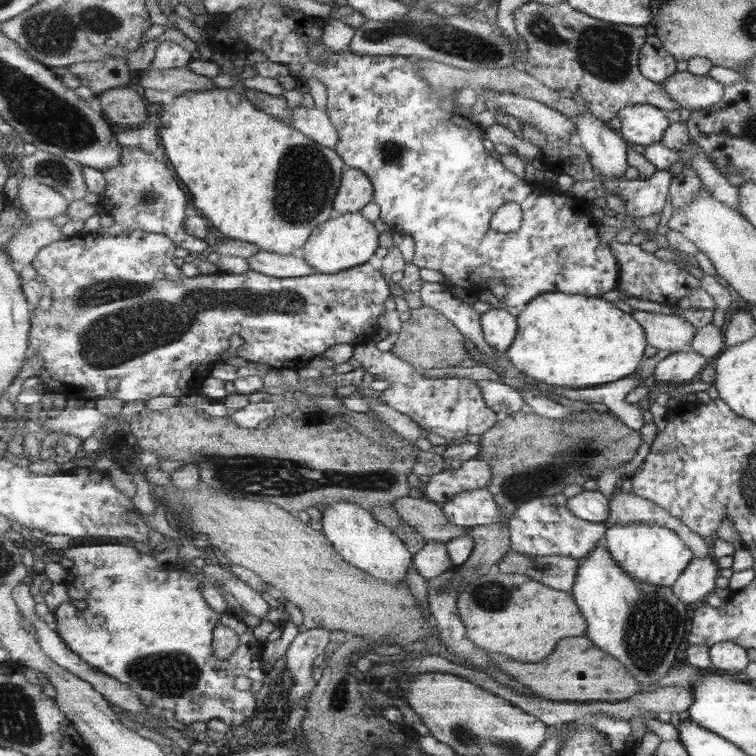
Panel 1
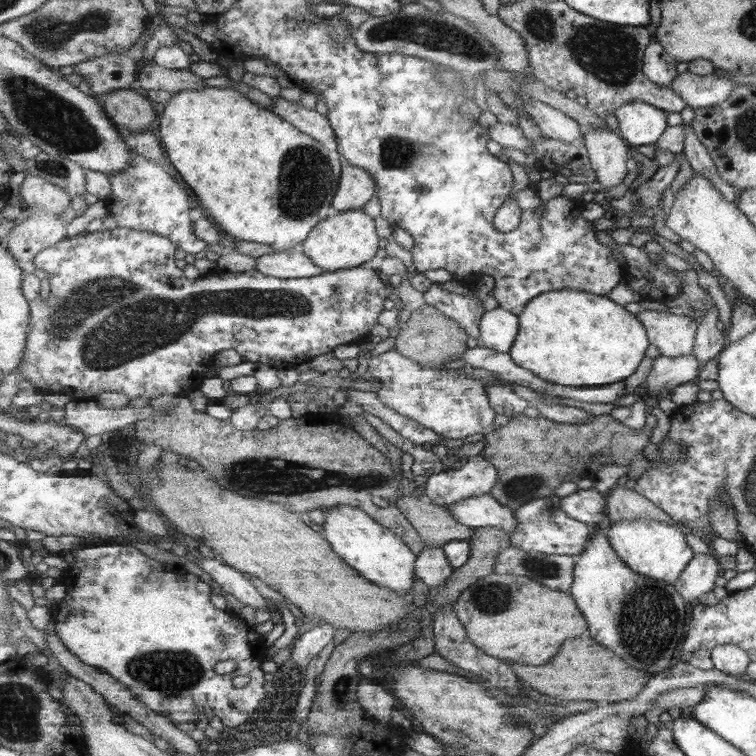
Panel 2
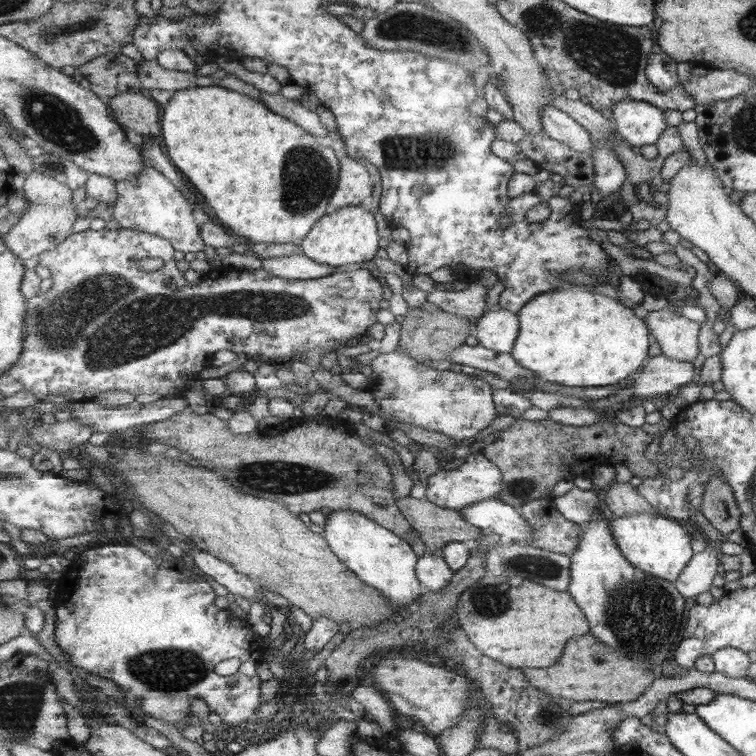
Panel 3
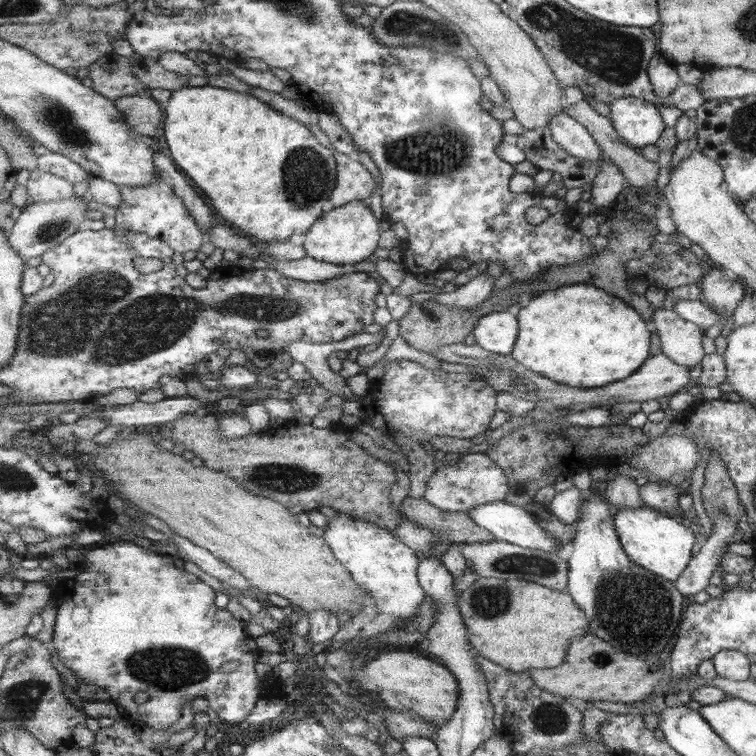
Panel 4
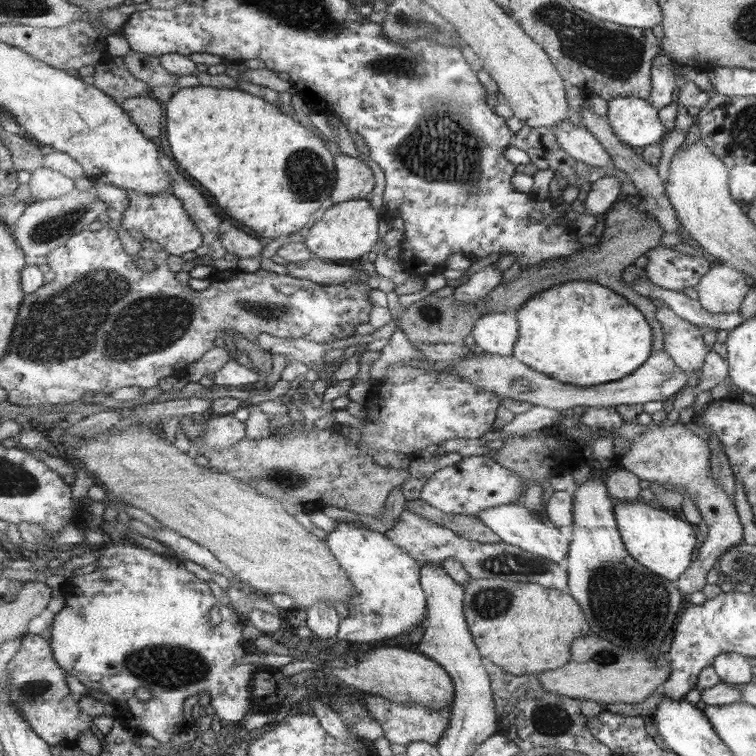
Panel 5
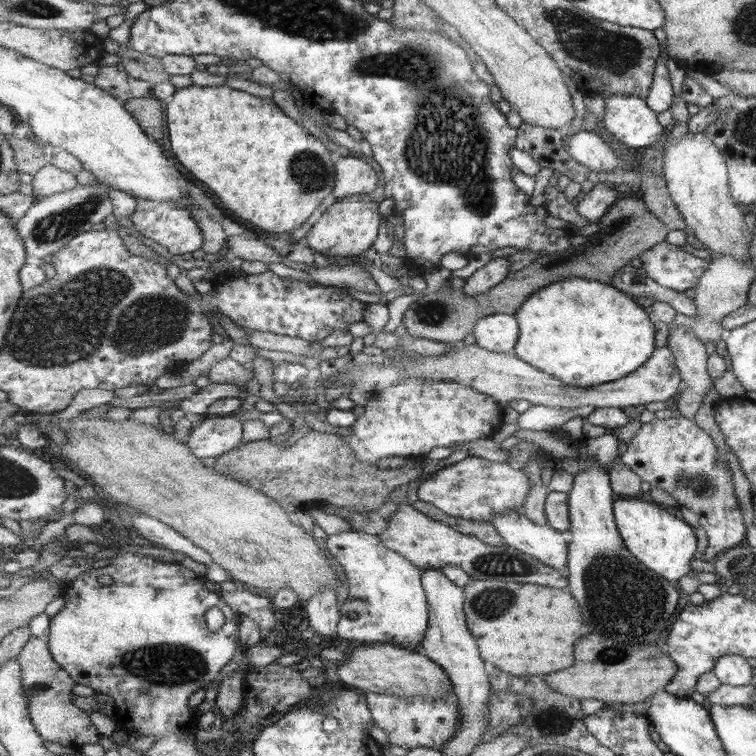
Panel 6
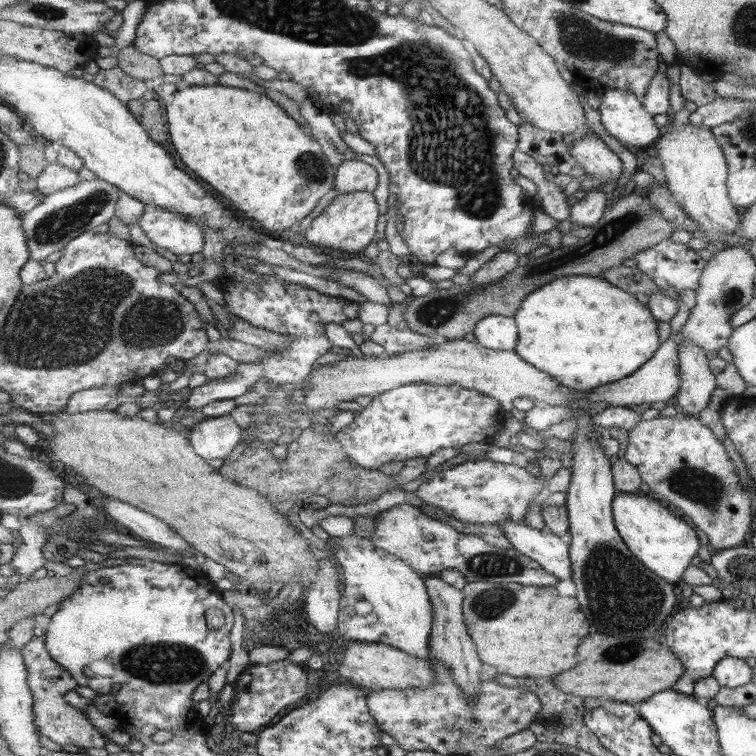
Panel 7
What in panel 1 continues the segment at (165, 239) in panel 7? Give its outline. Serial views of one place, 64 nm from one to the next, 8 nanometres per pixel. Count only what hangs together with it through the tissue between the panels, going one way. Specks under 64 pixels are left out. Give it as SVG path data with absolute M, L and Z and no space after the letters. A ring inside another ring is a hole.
M123 146L122 164L119 167L103 170L107 179L107 190L99 196L98 204L103 212L112 216L116 223L133 230L144 230L159 234L165 234L174 240L176 246L187 249L190 252L203 252L209 248L209 242L197 238L185 230L187 220L187 208L189 208L189 194L177 180L175 172L160 162L155 154L149 154L137 146Z

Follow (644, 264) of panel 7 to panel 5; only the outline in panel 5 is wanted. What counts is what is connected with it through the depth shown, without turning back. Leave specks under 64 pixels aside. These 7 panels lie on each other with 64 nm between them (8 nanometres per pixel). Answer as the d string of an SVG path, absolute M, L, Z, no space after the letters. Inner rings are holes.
M662 243L651 249L645 266L653 283L669 290L685 290L697 287L701 279L711 270L715 260L708 255L690 256L677 252Z

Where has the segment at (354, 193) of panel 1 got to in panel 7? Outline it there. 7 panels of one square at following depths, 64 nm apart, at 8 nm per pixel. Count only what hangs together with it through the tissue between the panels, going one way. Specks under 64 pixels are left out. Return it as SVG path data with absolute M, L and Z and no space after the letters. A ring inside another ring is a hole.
M349 160L336 168L335 188L338 194L347 194L357 191L375 192L379 184L379 172L375 166L361 162L361 160Z

